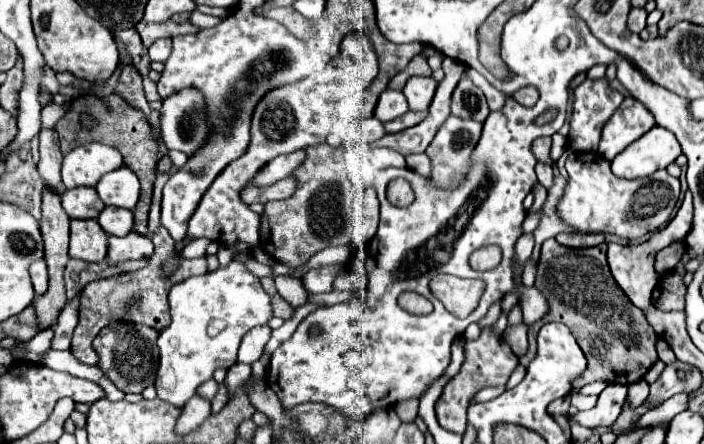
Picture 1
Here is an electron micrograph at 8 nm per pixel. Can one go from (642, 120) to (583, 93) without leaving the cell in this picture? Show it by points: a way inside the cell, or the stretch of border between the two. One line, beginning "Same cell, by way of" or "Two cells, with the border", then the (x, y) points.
Two cells, with the border (597, 152), (605, 124), (618, 110), (618, 107), (620, 107), (625, 98)

